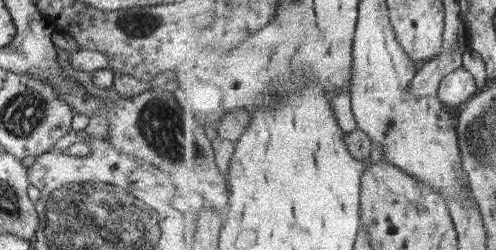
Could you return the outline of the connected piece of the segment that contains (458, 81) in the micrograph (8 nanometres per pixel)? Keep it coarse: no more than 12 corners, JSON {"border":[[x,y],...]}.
{"border":[[461,67],[442,81],[437,96],[447,108],[479,93],[475,77]]}

